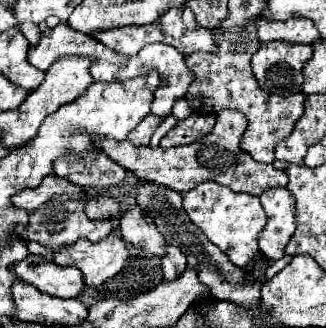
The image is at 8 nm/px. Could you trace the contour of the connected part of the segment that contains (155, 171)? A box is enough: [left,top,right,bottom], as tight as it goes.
[98,109,288,195]

